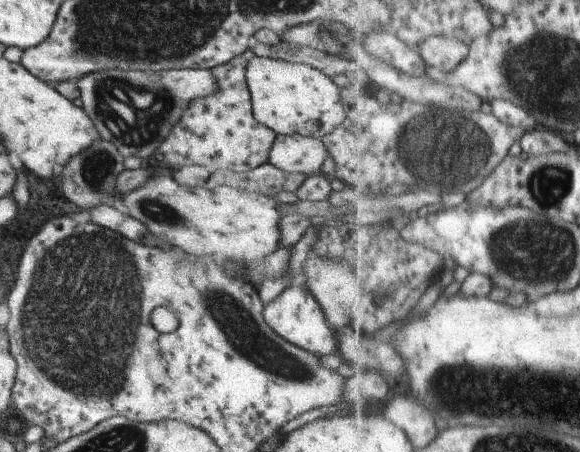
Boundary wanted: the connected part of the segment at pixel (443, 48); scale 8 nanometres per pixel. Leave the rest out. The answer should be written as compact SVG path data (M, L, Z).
M449 36L427 38L418 48L427 65L440 68L446 72L457 70L467 59L469 46Z

